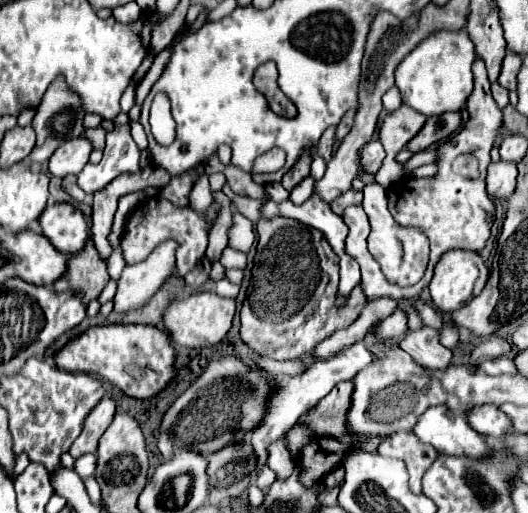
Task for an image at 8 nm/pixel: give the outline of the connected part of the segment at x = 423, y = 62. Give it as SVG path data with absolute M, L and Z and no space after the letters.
M439 30L421 40L417 48L399 64L395 72L395 86L401 90L403 102L425 116L457 112L473 92L471 66L475 58L475 46L467 30Z

